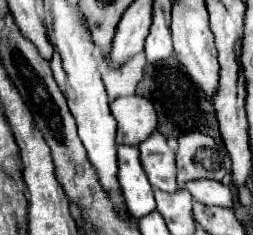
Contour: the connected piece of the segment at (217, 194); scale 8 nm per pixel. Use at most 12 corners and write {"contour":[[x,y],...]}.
{"contour":[[192,180],[184,188],[202,204],[234,204],[232,190],[216,180]]}

